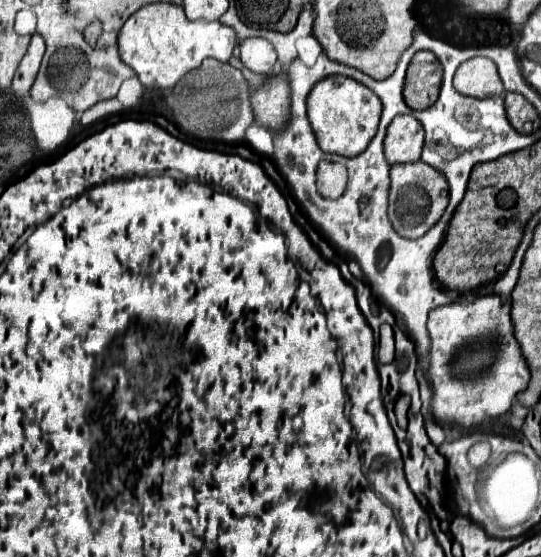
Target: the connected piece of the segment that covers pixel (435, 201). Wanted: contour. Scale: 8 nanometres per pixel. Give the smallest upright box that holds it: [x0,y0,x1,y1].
[389,162,449,238]

